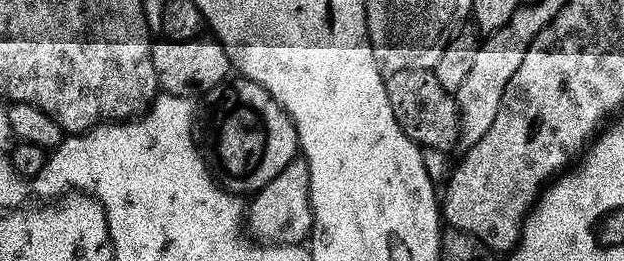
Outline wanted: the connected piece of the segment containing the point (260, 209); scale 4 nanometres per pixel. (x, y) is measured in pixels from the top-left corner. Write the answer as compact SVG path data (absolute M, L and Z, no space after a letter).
M296 157L269 185L254 192L255 199L245 211L245 219L249 231L258 242L266 243L298 243L302 244L311 233L311 200L309 198L309 173L307 160Z

